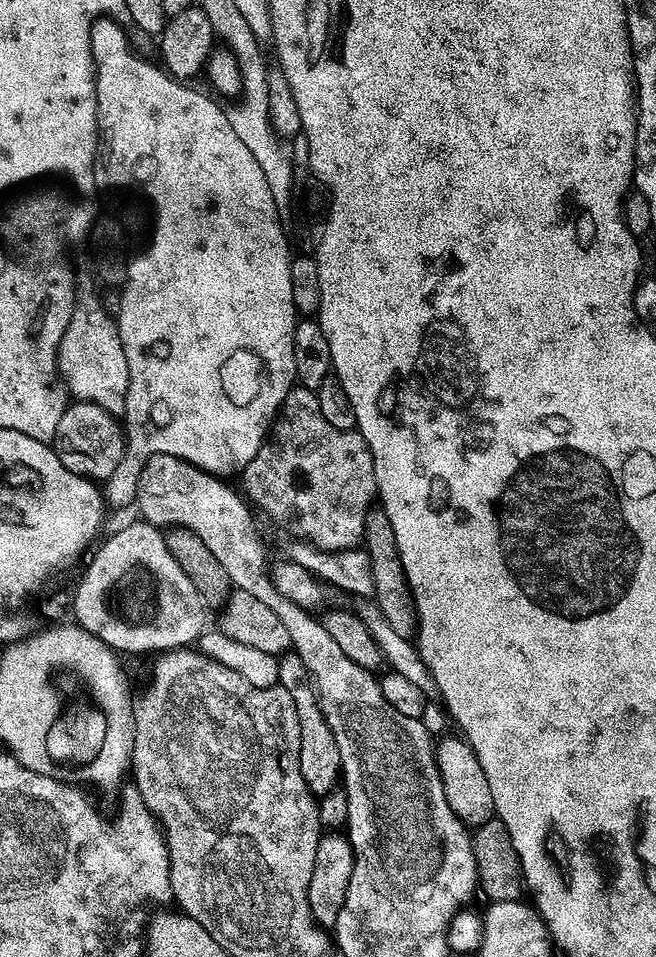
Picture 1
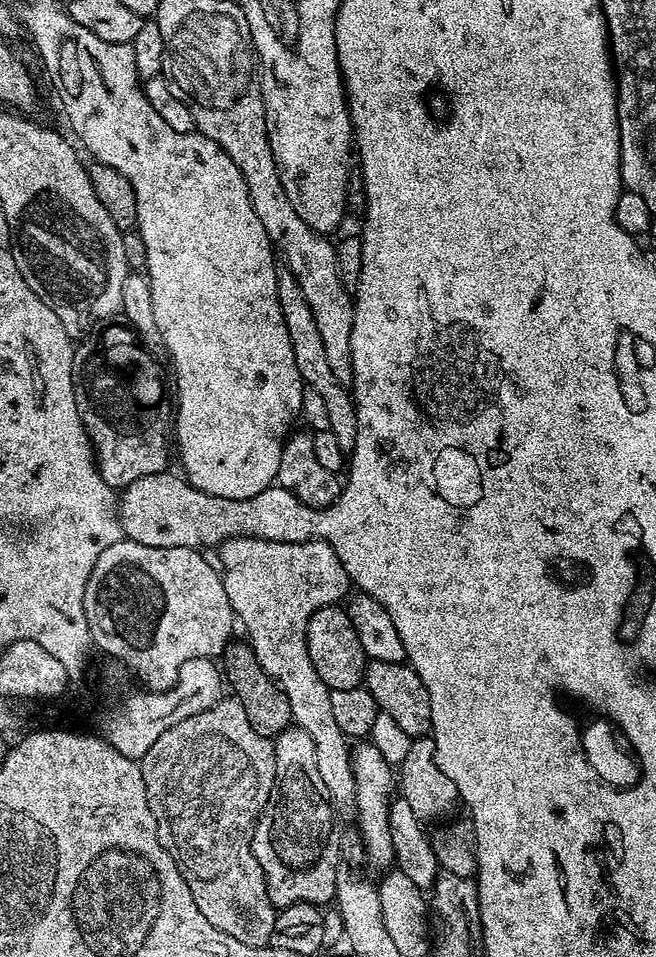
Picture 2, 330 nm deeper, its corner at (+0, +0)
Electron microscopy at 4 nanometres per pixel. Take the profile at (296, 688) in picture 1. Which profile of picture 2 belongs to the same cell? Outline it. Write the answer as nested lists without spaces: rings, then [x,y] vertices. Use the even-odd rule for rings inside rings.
[[[289,726],[274,738],[276,757],[274,758],[274,786],[270,798],[260,812],[256,829],[252,831],[252,853],[262,866],[266,878],[266,890],[270,902],[277,910],[294,906],[295,903],[310,903],[324,906],[336,894],[336,879],[342,867],[342,840],[336,837],[338,813],[328,796],[326,785],[318,775],[318,761],[314,755],[314,742],[306,730]]]

